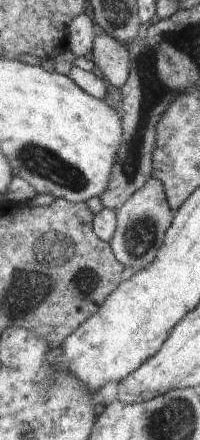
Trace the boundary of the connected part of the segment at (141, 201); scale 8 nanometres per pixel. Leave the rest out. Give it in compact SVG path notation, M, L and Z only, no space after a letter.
M153 176L146 186L138 190L122 208L115 210L115 231L109 240L115 257L123 263L124 267L133 268L136 273L148 268L162 246L165 232L171 225L173 215L164 185Z

